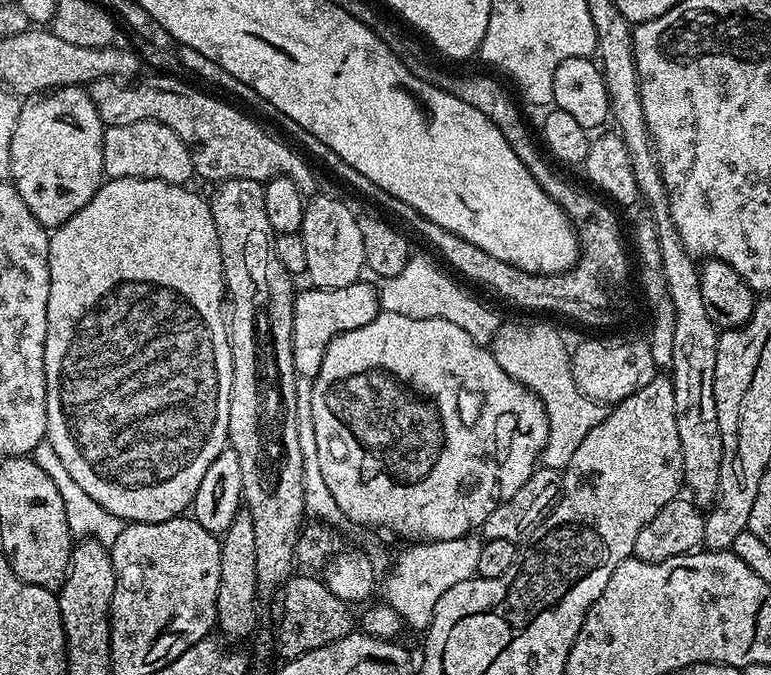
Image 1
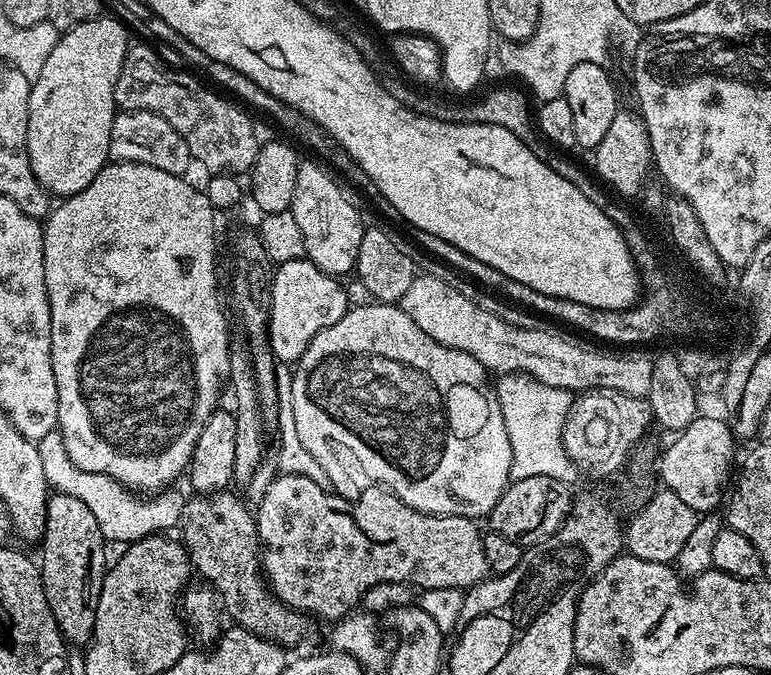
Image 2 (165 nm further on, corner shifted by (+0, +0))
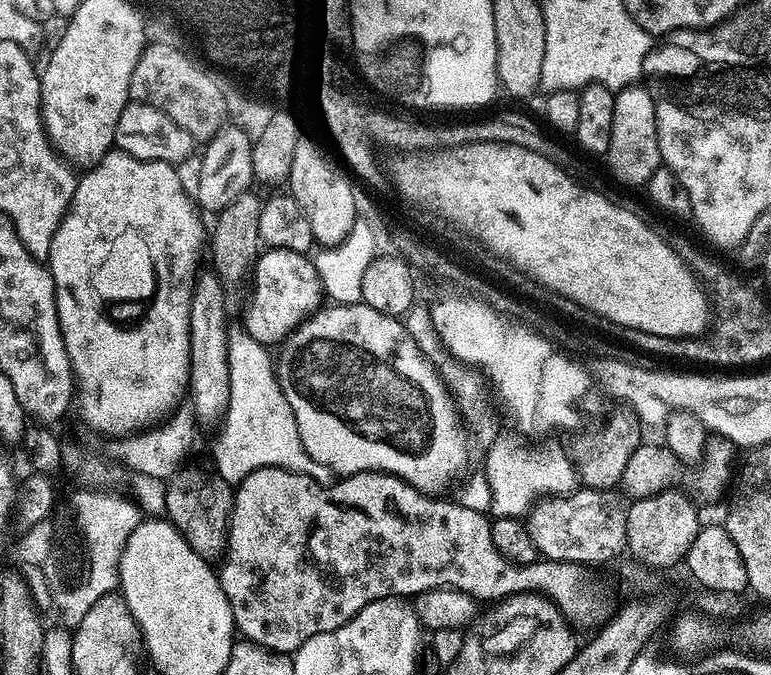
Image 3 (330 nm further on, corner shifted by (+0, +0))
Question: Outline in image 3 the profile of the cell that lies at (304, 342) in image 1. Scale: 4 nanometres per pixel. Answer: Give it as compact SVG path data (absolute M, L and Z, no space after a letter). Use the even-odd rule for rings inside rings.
M281 248L261 251L250 273L251 282L252 301L244 312L242 323L250 338L254 338L259 344L277 345L301 320L307 319L321 307L320 280L313 261L305 253Z

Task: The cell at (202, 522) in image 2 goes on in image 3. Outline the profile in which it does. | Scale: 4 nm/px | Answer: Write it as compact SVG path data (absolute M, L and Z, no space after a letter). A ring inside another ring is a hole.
M177 471L176 475L167 481L164 490L166 494L164 512L172 525L180 531L182 538L200 556L219 557L226 547L228 520L232 516L233 485L219 478L207 480L204 476L191 476L184 471Z

